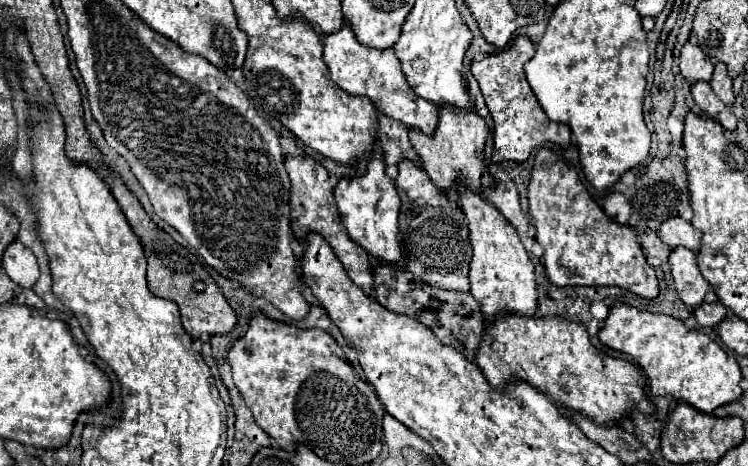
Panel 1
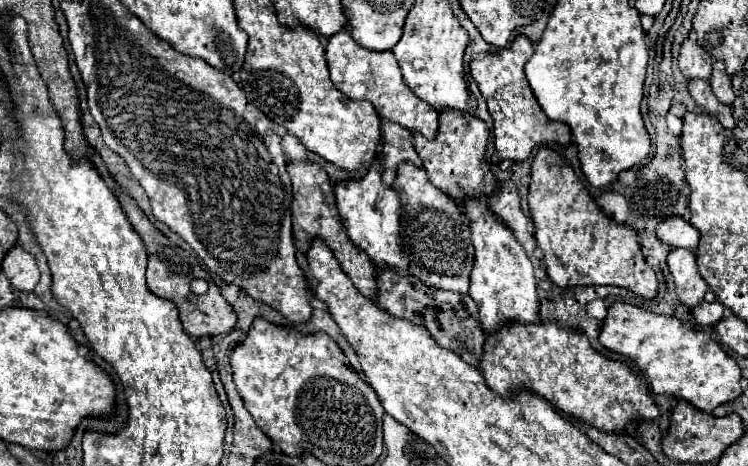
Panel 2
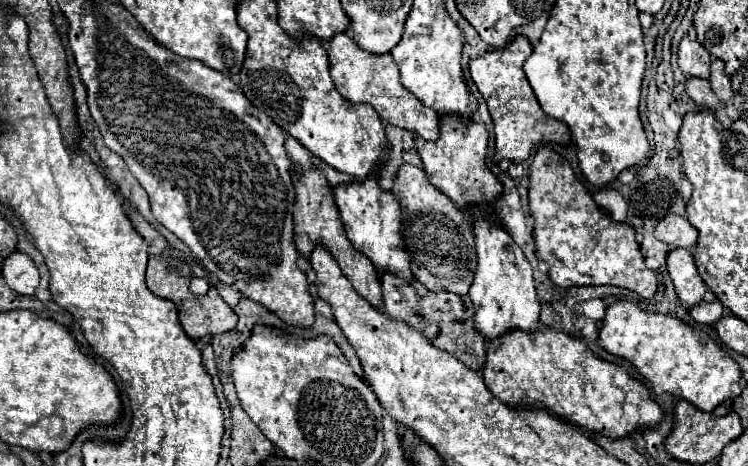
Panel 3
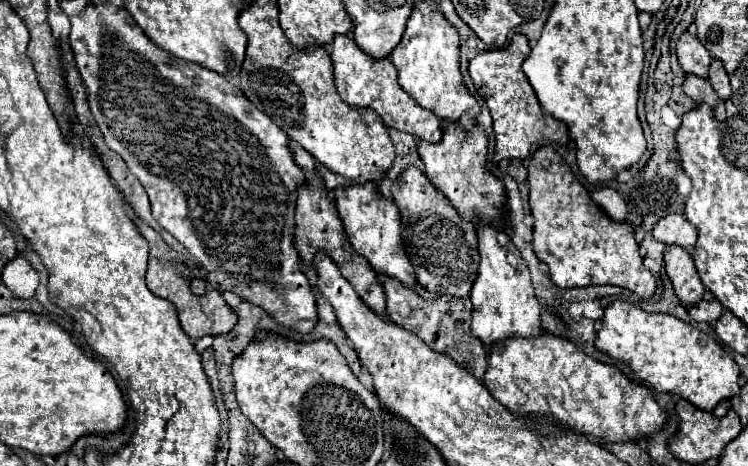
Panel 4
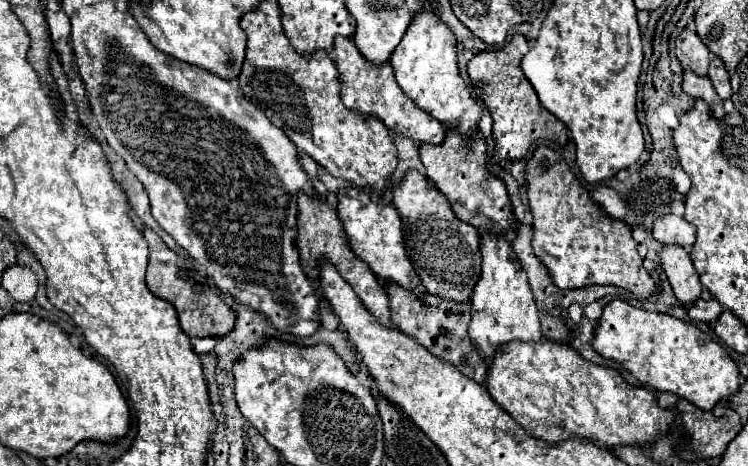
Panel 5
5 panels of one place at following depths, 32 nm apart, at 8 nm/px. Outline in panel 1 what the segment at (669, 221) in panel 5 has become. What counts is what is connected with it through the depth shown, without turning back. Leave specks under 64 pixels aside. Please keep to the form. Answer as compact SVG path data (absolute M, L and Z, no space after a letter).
M678 216L676 218L668 218L658 228L658 238L662 242L666 242L672 248L684 246L684 248L690 248L692 252L698 252L700 236L702 234L690 222L686 222L684 218L678 218Z

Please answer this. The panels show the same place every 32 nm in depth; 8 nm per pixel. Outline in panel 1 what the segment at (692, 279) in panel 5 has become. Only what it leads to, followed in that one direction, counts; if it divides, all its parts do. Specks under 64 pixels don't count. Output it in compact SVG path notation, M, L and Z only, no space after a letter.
M676 248L668 256L668 262L680 300L692 308L700 306L704 302L706 292L710 290L710 284L698 270L696 254L688 248Z

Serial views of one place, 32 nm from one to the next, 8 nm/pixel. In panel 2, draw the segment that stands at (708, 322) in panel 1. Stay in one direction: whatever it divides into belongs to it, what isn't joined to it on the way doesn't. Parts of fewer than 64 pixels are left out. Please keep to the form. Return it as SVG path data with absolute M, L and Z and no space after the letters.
M702 302L702 304L692 308L692 316L702 326L714 326L724 316L724 306L720 302L712 302L712 304Z

